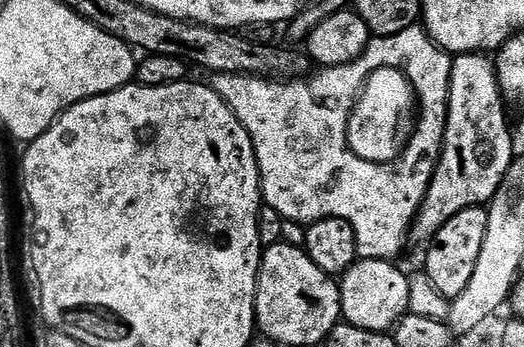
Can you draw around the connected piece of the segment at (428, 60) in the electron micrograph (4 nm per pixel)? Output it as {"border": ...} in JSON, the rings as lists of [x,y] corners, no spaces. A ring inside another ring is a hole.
{"border":[[[412,27],[405,31],[397,31],[397,35],[389,35],[388,37],[372,36],[371,42],[367,44],[367,50],[361,54],[353,63],[348,65],[338,65],[332,69],[324,68],[322,71],[316,72],[314,76],[307,80],[289,81],[280,83],[262,77],[248,77],[246,75],[232,75],[229,73],[216,73],[210,78],[209,84],[216,93],[219,94],[220,99],[227,103],[227,106],[233,111],[233,115],[237,115],[237,119],[241,123],[241,127],[245,127],[245,131],[249,135],[249,139],[255,148],[255,158],[257,159],[257,167],[259,168],[259,183],[261,186],[261,197],[265,205],[269,208],[275,208],[280,215],[288,221],[298,221],[300,223],[310,223],[313,221],[320,221],[326,217],[336,217],[337,219],[345,219],[353,227],[355,238],[357,239],[357,251],[359,257],[364,261],[386,261],[394,258],[394,253],[398,251],[403,245],[404,241],[408,238],[409,228],[411,222],[414,220],[416,214],[419,213],[420,204],[423,202],[427,194],[427,187],[431,182],[431,176],[435,173],[435,165],[439,162],[439,153],[443,150],[443,132],[447,126],[447,102],[451,92],[451,67],[453,64],[452,54],[448,53],[446,49],[440,49],[431,39],[431,34],[423,27]],[[405,61],[409,63],[411,69],[411,77],[419,89],[419,93],[423,95],[423,105],[425,105],[425,117],[421,123],[421,129],[417,133],[417,137],[413,139],[413,145],[409,147],[409,153],[401,159],[395,161],[377,161],[377,165],[369,165],[363,161],[357,161],[353,155],[345,153],[345,119],[349,113],[349,107],[353,105],[353,99],[359,91],[361,81],[365,79],[365,75],[373,69],[379,67],[383,63],[399,63]]]}

